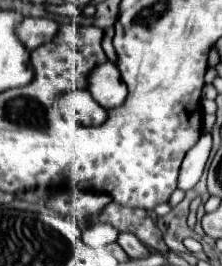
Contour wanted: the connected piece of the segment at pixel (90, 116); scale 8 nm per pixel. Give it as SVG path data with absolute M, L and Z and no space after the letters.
M71 89L71 93L63 93L57 101L57 109L63 113L63 117L73 119L85 127L91 125L103 125L109 119L107 109L103 109L89 91L79 93L79 89Z

